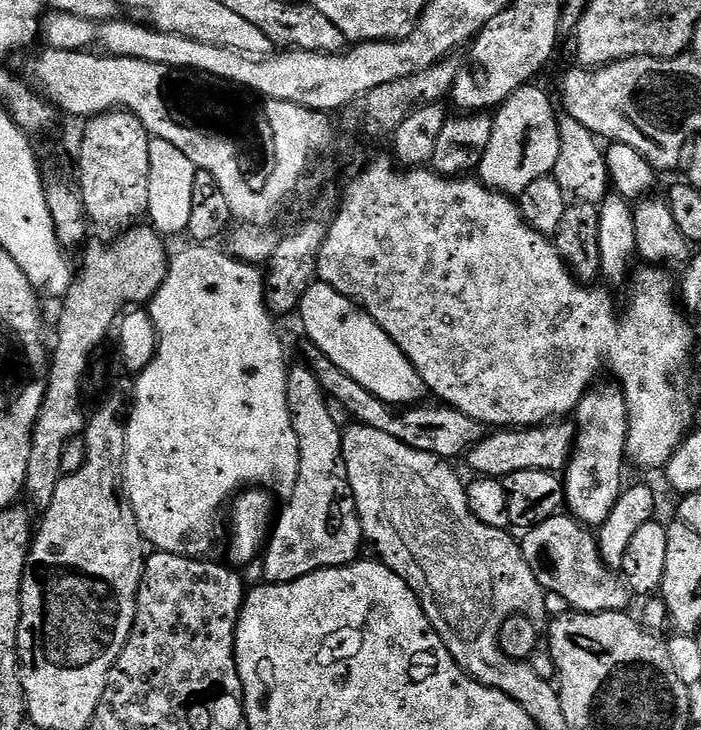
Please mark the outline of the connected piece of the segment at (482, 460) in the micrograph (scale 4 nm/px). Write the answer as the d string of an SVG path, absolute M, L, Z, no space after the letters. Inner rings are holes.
M549 422L534 428L502 428L485 434L466 454L466 461L477 477L503 478L518 470L563 473L576 445L576 426L572 422Z

